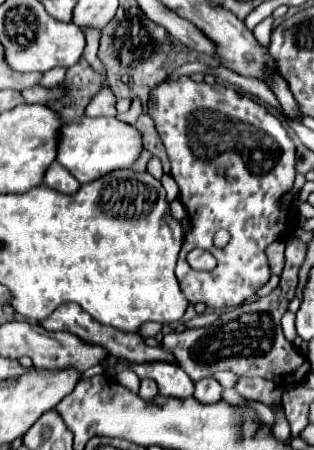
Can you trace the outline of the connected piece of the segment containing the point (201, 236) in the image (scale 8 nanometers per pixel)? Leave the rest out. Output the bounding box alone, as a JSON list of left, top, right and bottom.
[147,75,295,307]

